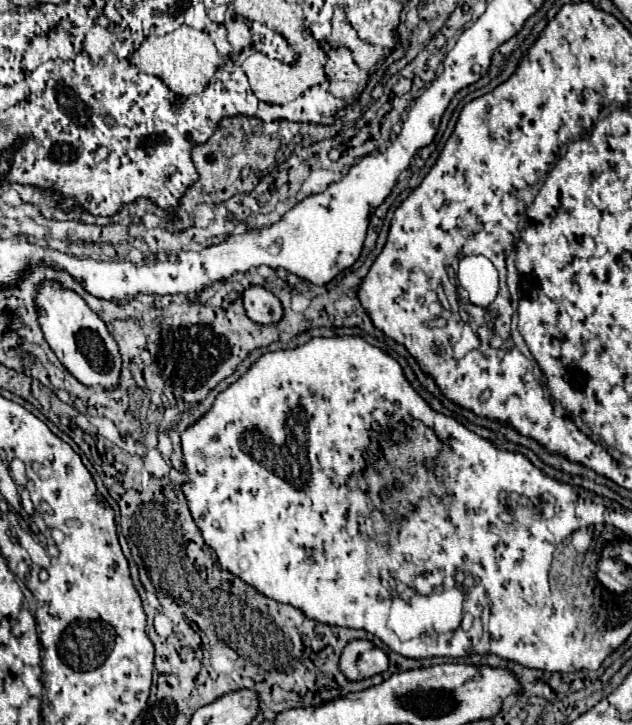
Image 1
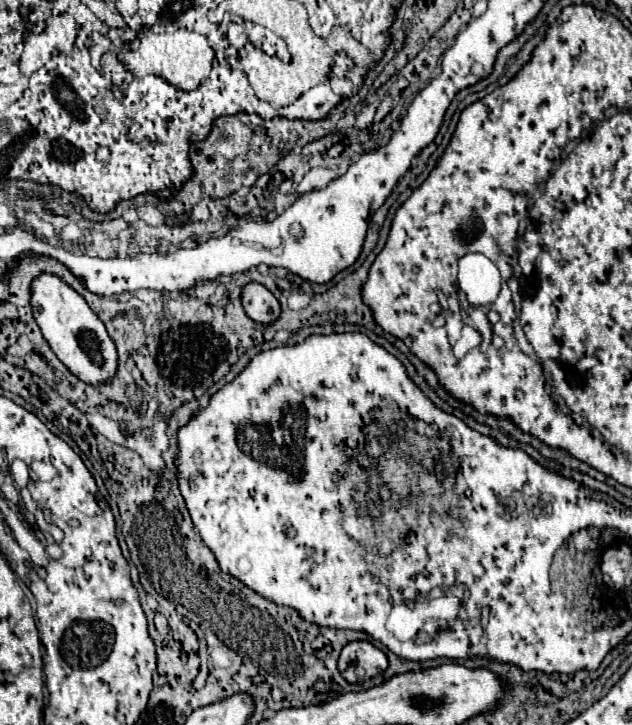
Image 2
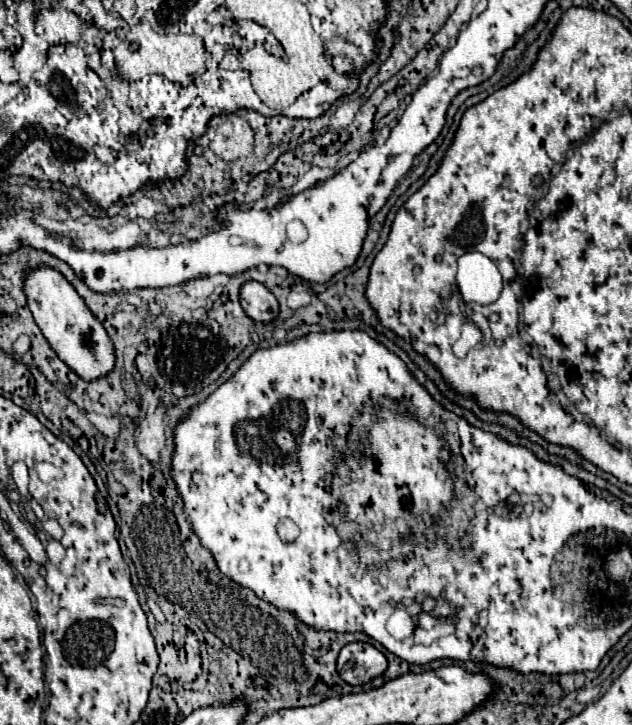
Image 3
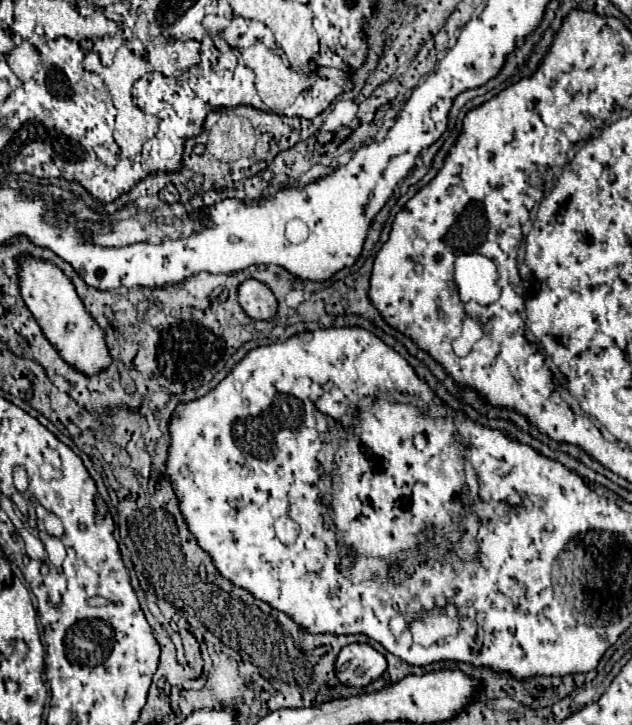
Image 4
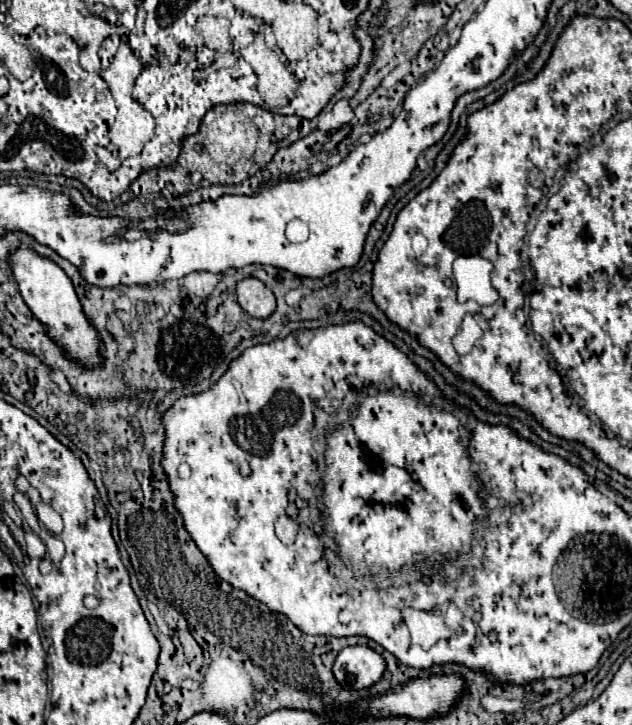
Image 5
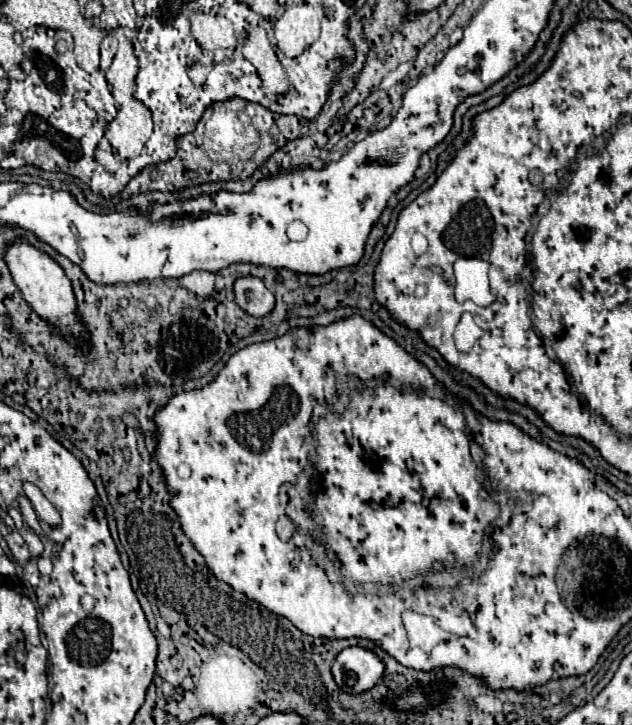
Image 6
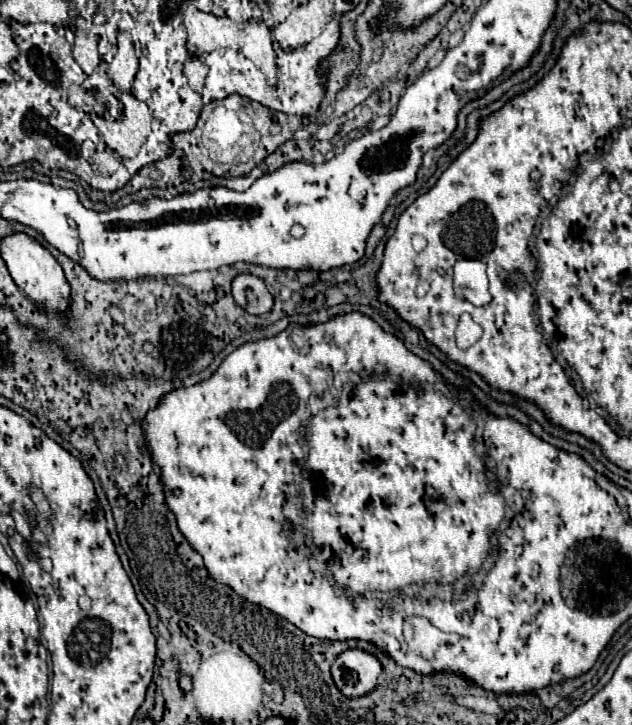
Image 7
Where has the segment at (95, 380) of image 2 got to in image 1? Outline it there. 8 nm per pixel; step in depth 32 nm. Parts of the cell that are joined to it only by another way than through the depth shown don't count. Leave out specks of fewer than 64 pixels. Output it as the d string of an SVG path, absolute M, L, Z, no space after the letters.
M50 282L40 288L36 306L44 338L64 368L68 368L68 372L88 388L98 386L104 390L116 390L120 384L122 356L118 352L116 340L98 314L92 312L76 292L64 290L60 284Z

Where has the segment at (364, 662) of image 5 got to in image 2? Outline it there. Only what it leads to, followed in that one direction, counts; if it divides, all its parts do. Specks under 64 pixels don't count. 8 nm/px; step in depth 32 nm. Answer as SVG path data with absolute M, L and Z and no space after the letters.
M366 640L346 644L338 660L338 670L352 684L364 682L384 672L386 668L388 668L386 654Z

